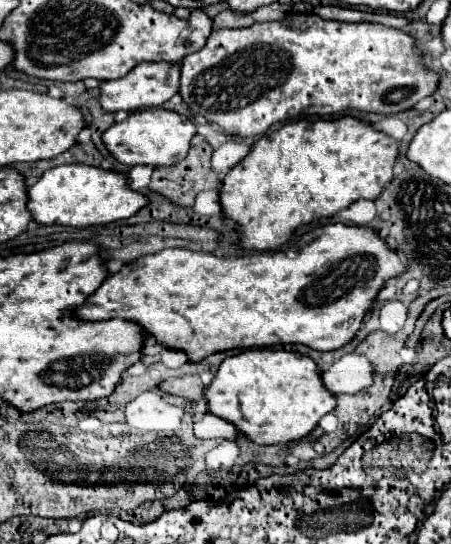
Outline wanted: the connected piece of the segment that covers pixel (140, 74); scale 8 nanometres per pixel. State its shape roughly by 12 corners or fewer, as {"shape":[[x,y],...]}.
{"shape":[[142,62],[100,84],[106,112],[162,106],[180,64]]}

